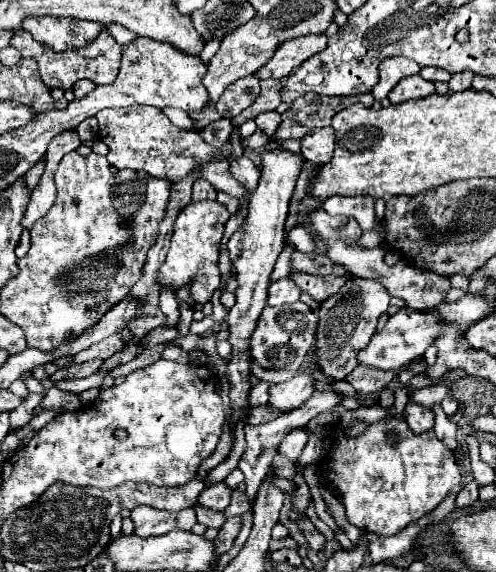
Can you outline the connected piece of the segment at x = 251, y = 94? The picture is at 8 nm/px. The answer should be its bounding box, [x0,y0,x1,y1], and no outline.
[216,76,260,118]

